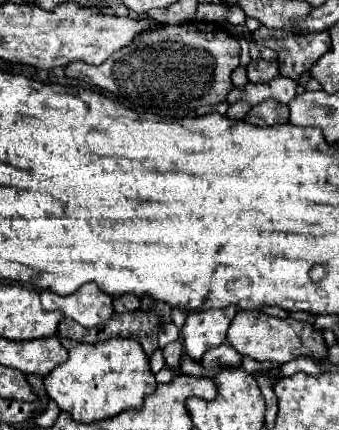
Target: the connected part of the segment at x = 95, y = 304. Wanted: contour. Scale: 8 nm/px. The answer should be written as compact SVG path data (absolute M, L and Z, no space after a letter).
M95 283L85 285L79 289L79 293L59 297L57 293L51 293L49 289L39 291L41 305L47 311L63 311L65 317L75 319L79 325L93 329L99 327L101 323L109 321L115 315L113 309L113 299L105 295Z

